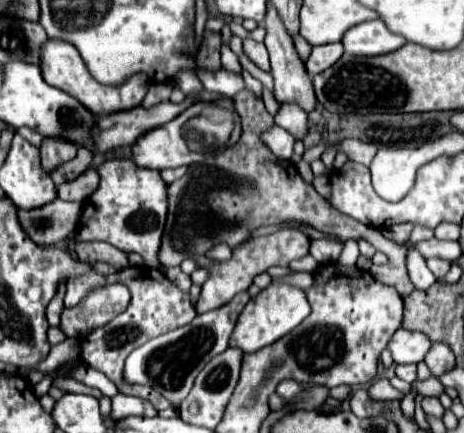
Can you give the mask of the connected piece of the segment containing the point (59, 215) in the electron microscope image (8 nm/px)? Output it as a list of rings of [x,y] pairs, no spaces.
[[[53,199],[37,209],[17,209],[21,229],[37,245],[55,245],[67,233],[77,231],[81,219],[81,203]]]

